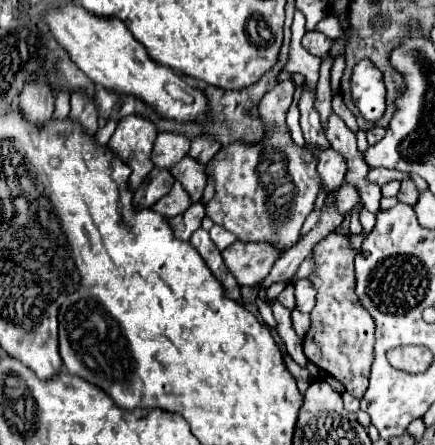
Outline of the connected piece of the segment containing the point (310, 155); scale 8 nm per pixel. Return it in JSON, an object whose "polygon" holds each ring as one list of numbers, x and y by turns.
{"polygon":[[277,85,271,89,259,103,259,113,265,123,275,123,279,127,277,133,271,133,263,143,259,145,243,145,233,143,225,149,221,149,213,161,205,165,207,177,215,181,215,197,207,205,207,217,215,225,223,225,227,231,231,231,237,239,249,241,249,243,269,243,275,249,287,251,299,241,299,231,303,227,303,221,315,207,315,199,319,193,319,175,317,175,317,157,313,151,305,147,297,147,289,135,289,129,285,125,285,113,293,101,295,89,285,89,283,85]]}

